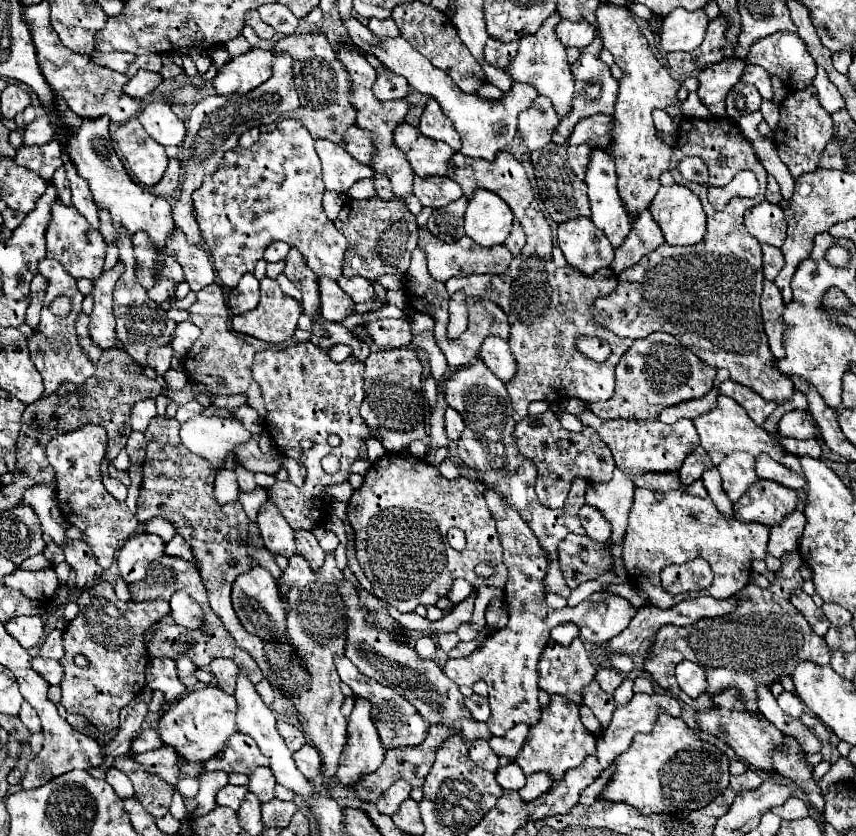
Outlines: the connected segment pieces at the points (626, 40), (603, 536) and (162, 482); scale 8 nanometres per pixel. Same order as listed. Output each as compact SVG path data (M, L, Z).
M601 3L597 7L597 21L605 49L611 51L615 63L623 71L613 115L613 143L609 147L617 165L617 189L627 213L639 213L651 205L657 189L661 187L659 175L669 169L673 155L673 149L655 137L651 111L657 107L663 109L665 99L677 97L677 89L681 85L671 77L667 69L661 69L661 63L651 53L645 35L641 33L633 13L627 7Z
M583 505L579 509L579 517L581 517L581 525L585 527L585 531L591 539L597 539L601 543L607 543L611 539L611 525L601 515L599 509L595 509L591 505Z
M157 415L151 419L147 431L147 457L143 463L143 487L139 495L137 519L141 523L161 517L177 529L177 533L191 545L195 563L199 567L203 585L207 587L211 609L223 621L225 629L245 649L259 665L265 677L271 677L271 665L265 657L263 641L245 631L237 613L231 605L231 585L237 575L249 569L249 557L245 557L245 521L247 515L239 501L219 505L213 497L215 473L209 469L207 461L199 455L193 455L179 441L179 423L175 417Z

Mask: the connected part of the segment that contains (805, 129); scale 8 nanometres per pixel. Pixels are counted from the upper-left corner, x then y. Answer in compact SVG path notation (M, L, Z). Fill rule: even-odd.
M813 85L805 87L803 91L795 91L795 93L787 95L781 101L779 111L781 111L781 119L773 133L773 141L779 151L781 161L789 167L791 175L797 179L803 173L817 169L827 143L833 139L831 115L825 113L825 109L821 109L821 103L817 99L817 89L813 89Z

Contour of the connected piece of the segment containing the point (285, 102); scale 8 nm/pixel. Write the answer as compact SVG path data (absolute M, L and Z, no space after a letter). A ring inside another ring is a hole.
M275 53L275 75L269 81L265 81L257 89L245 93L243 97L237 97L237 93L205 97L193 107L189 119L185 121L187 123L187 137L185 137L183 145L179 147L179 161L183 167L183 179L181 179L179 189L173 191L173 217L175 217L177 227L191 241L191 245L197 245L197 247L207 251L203 237L201 237L199 223L197 223L195 213L193 213L191 195L201 187L203 179L207 175L213 175L213 171L221 165L223 151L237 147L237 139L245 131L249 131L251 127L261 127L261 125L279 121L279 117L283 113L297 109L299 97L297 97L297 91L293 85L293 67L291 65L293 65L293 61L289 55Z

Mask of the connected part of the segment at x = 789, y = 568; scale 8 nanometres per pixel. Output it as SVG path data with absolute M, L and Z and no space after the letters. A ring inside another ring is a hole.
M797 551L785 553L781 561L783 567L771 583L771 587L761 589L751 583L745 585L741 591L735 593L735 611L727 613L725 617L701 619L685 627L663 625L655 637L655 651L645 661L643 669L649 671L663 689L667 689L673 697L681 699L695 711L715 709L715 695L719 695L725 689L737 689L745 711L761 715L757 709L757 685L773 685L781 681L781 677L791 675L797 663L801 661L829 663L831 651L827 649L825 639L813 633L805 617L801 617L801 613L791 603L791 593L803 587L803 577L799 575L801 555ZM683 659L695 661L705 669L709 687L697 699L691 699L677 685L675 667Z

